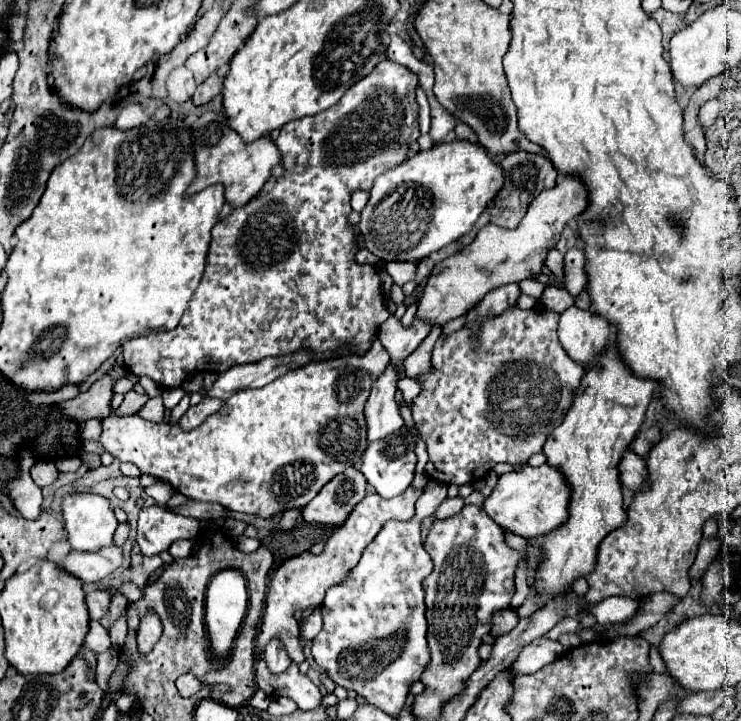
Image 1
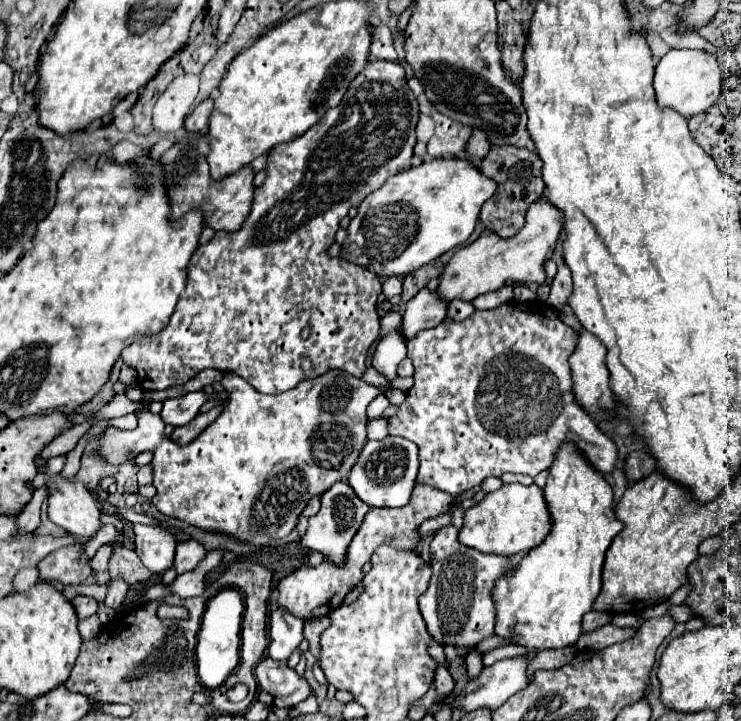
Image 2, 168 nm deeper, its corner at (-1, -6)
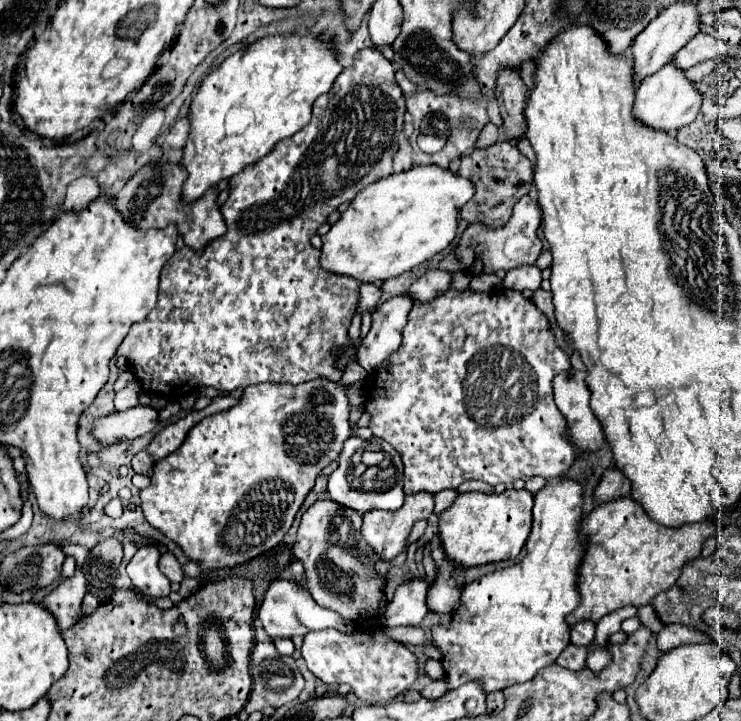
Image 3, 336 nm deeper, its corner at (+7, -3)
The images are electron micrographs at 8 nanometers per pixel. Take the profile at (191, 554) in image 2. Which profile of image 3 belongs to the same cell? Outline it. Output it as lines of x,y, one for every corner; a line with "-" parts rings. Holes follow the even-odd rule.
172,552
162,554
162,558
160,558
160,570
172,582
180,582
182,580
182,568
180,568
180,564
178,564
178,560
176,560
176,556

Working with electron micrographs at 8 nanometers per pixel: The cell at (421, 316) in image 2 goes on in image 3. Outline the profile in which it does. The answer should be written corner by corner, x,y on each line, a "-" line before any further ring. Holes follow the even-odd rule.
428,270
424,276
420,276
408,290
408,296
414,302
426,304
434,298
442,296
450,288
450,272
444,270

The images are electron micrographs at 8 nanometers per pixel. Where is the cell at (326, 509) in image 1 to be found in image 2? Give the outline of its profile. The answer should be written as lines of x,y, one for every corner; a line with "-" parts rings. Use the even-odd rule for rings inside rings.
338,481
334,483
322,497
322,507
320,511
310,517
308,521
308,529
306,535
302,537
302,545
310,551
318,551
324,555
326,561
332,561
336,567
344,565
344,555
348,549
348,543
352,541
352,537
356,535
356,531
360,529
360,523
364,521
364,515
368,513
368,505
364,501
360,501
356,497
356,493
352,491
352,487
346,481

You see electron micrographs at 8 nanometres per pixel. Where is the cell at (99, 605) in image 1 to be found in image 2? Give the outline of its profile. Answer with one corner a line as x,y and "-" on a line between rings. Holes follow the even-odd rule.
76,595
76,597
72,599
72,605
74,605
74,609
76,609
78,619
86,619
86,617
94,615
96,609
98,609
96,599
94,599
94,597
86,597
86,595

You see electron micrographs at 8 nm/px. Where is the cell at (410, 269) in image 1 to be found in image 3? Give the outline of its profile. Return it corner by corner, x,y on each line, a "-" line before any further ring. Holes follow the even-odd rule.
362,284
360,286
360,304
358,304
358,308
362,312
372,310
374,306
378,306
380,296
382,296
382,290
376,284

